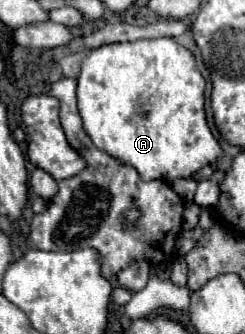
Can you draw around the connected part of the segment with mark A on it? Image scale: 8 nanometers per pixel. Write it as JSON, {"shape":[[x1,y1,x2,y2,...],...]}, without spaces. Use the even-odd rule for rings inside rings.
{"shape":[[162,37,138,39,132,43,108,43,90,49,82,61,76,95,84,131,100,151,112,155,122,165,134,167,144,181,168,181,178,177,192,177,224,155,224,149,212,135,206,121,204,89,206,79,198,71,194,53,172,37]]}

